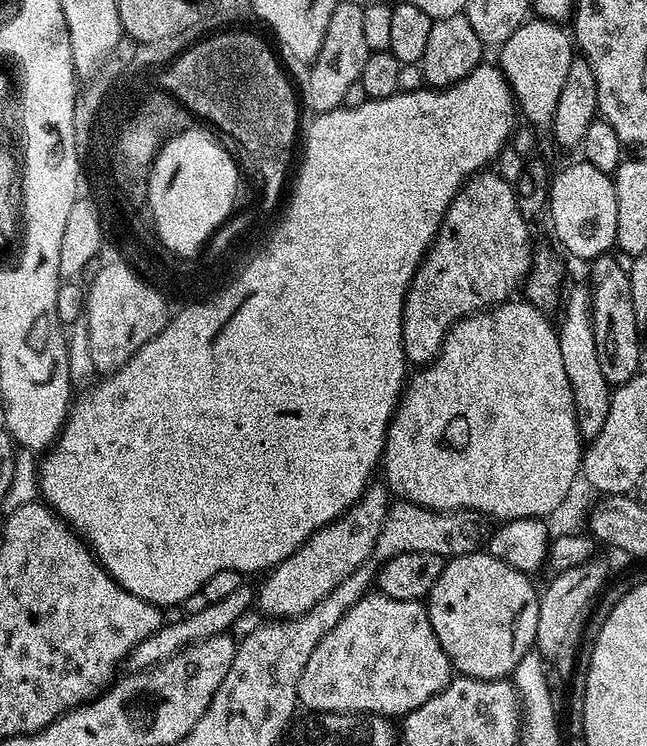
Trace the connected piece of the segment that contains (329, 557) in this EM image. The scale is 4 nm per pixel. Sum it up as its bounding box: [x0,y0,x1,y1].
[256,482,392,618]

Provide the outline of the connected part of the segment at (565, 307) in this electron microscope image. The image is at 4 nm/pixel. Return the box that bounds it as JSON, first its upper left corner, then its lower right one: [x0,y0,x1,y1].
[558,283,612,442]

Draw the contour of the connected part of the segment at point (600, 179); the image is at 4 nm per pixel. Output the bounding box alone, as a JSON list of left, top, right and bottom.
[548,160,618,262]

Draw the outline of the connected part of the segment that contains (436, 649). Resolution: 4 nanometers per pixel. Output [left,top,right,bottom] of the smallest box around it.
[297,590,454,718]

